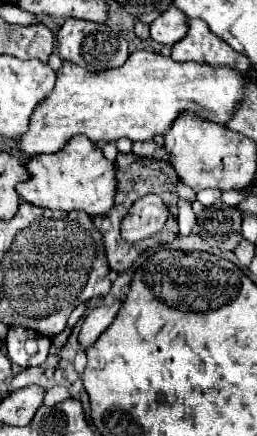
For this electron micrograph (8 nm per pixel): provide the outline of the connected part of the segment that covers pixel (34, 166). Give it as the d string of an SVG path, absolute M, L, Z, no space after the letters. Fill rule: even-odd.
M79 134L55 154L33 156L25 168L31 174L31 180L17 186L19 198L23 202L51 208L51 210L83 210L91 218L107 214L115 202L115 164L103 156L103 150L95 146L87 136Z

